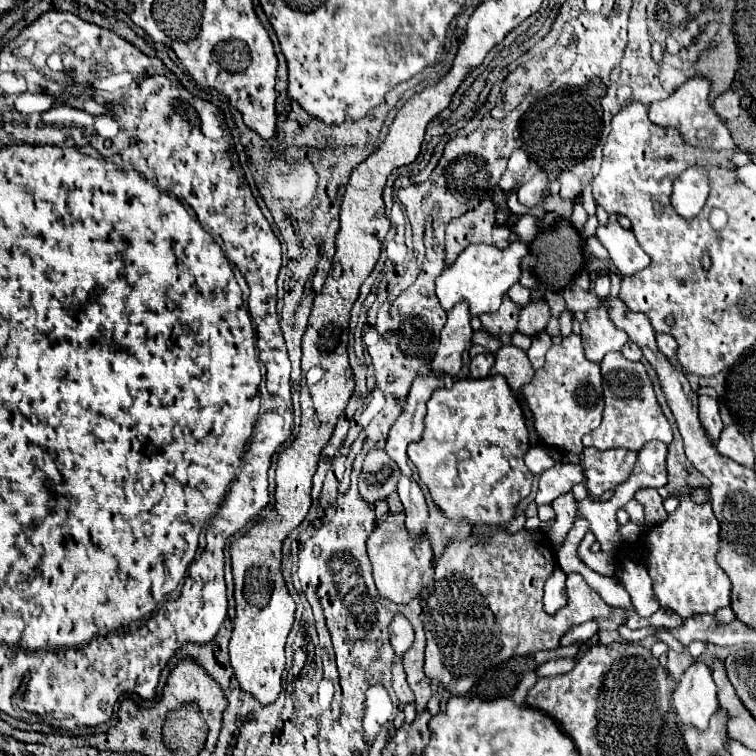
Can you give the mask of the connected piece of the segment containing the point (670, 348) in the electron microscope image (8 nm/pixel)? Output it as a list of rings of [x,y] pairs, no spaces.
[[[657,334],[657,344],[659,344],[659,350],[669,358],[673,360],[675,354],[677,354],[677,342],[671,334]]]

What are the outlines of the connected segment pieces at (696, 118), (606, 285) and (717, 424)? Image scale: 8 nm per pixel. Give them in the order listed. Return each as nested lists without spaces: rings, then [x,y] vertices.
[[[689,78],[681,88],[677,88],[667,100],[661,102],[653,102],[649,106],[649,120],[655,122],[661,128],[675,128],[679,130],[679,134],[683,136],[685,144],[705,150],[705,152],[721,152],[721,150],[733,150],[731,160],[735,160],[737,166],[745,166],[749,164],[749,156],[739,152],[735,148],[735,144],[729,142],[729,130],[725,128],[725,124],[719,120],[719,116],[715,114],[715,110],[711,108],[711,104],[707,102],[707,94],[709,94],[709,82],[705,82],[705,78]]]
[[[603,274],[603,276],[599,276],[597,280],[595,280],[595,284],[593,284],[593,290],[595,290],[595,294],[597,296],[607,296],[610,292],[610,278],[608,274]]]
[[[699,396],[699,420],[701,420],[701,426],[705,428],[705,434],[707,434],[709,442],[717,444],[719,434],[723,430],[717,400],[713,400],[709,396]]]

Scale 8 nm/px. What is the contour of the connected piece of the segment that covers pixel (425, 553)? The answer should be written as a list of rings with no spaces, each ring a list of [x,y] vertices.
[[[389,514],[385,520],[379,520],[367,540],[367,550],[373,564],[373,578],[383,598],[397,604],[407,604],[421,594],[423,576],[433,566],[431,544],[427,538],[421,538],[417,542],[409,538],[409,532],[403,524],[403,514]]]

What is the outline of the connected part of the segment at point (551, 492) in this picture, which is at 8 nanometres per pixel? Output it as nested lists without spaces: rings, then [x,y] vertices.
[[[557,462],[553,468],[545,470],[539,478],[539,490],[535,496],[537,504],[551,504],[561,494],[567,494],[575,484],[583,482],[583,466],[581,464],[565,464]]]

